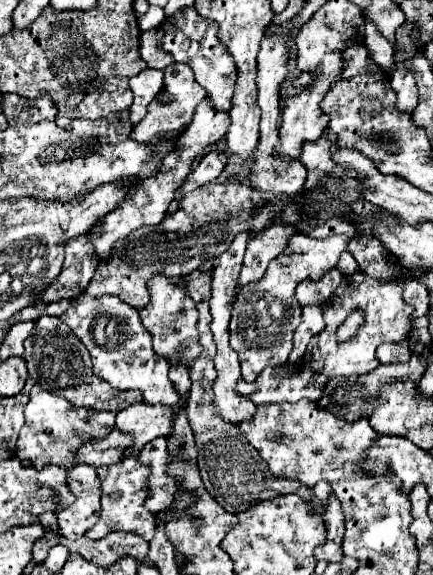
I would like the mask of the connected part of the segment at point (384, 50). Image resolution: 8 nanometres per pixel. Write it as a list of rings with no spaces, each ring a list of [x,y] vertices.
[[[366,21],[366,47],[372,55],[372,59],[386,71],[394,73],[394,47],[390,41],[386,41],[370,21]]]

